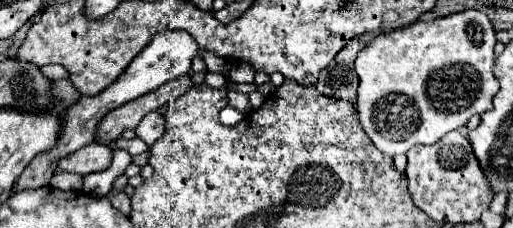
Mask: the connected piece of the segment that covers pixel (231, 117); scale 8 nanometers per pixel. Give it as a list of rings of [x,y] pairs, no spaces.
[[[225,107],[225,109],[221,111],[221,123],[227,125],[227,127],[233,127],[235,123],[241,123],[241,119],[243,119],[243,113],[239,113],[239,111],[233,109],[233,107]]]

